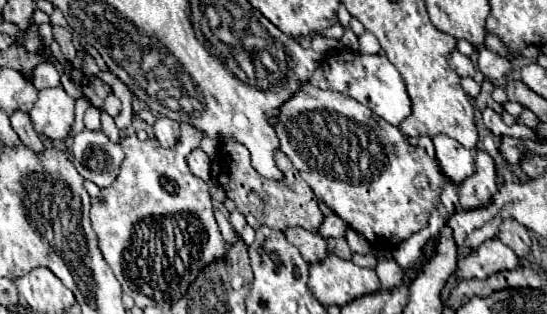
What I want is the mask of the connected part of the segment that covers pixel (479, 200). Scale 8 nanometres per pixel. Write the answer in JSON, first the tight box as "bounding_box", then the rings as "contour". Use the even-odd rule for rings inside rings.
{"bounding_box":[459,150,497,210],"contour":[[[479,150],[475,154],[477,172],[461,182],[459,186],[459,206],[461,210],[475,210],[487,206],[497,192],[497,174],[493,158]]]}

